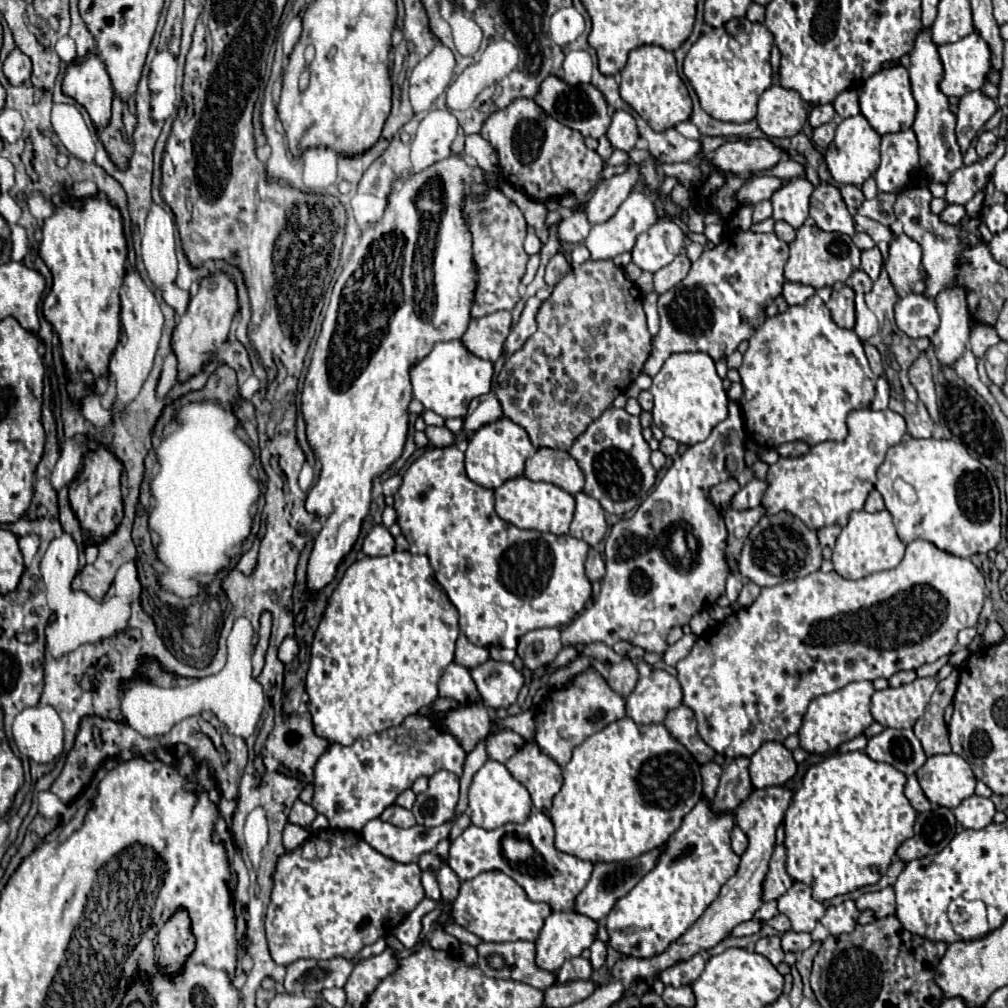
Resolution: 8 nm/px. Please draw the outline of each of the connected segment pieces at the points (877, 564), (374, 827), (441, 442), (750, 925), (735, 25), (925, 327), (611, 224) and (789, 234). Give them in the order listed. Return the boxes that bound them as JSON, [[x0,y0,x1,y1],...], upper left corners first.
[[832,510,904,580],[362,816,456,864],[426,426,454,446],[730,920,760,936],[684,18,772,122],[894,294,938,338],[586,192,658,260],[774,222,796,244]]

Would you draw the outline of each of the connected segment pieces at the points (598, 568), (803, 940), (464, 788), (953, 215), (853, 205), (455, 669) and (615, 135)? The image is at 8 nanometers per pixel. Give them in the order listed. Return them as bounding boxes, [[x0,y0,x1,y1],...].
[[586,550,604,582],[782,930,812,952],[458,740,488,814],[940,204,966,224],[842,184,864,214],[438,662,480,706],[606,110,640,152]]

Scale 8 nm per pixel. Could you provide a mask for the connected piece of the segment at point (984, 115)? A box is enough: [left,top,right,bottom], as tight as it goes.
[956,90,998,154]

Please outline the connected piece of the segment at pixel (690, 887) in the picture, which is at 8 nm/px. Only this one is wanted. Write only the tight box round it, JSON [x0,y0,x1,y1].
[606,798,740,958]

